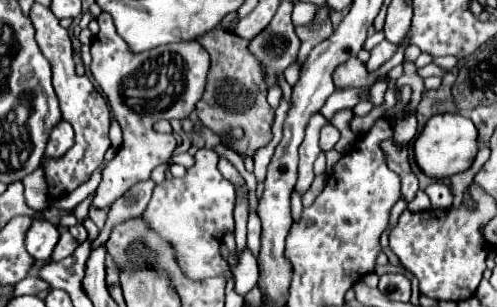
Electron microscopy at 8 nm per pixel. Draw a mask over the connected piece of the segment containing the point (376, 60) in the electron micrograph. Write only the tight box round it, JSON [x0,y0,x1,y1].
[365,39,399,73]

